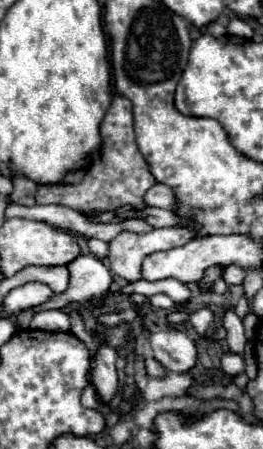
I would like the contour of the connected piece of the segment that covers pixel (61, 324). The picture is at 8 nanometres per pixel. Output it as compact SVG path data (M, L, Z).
M51 309L51 311L35 313L29 327L41 329L41 331L69 331L71 323L69 323L69 317L63 311Z

